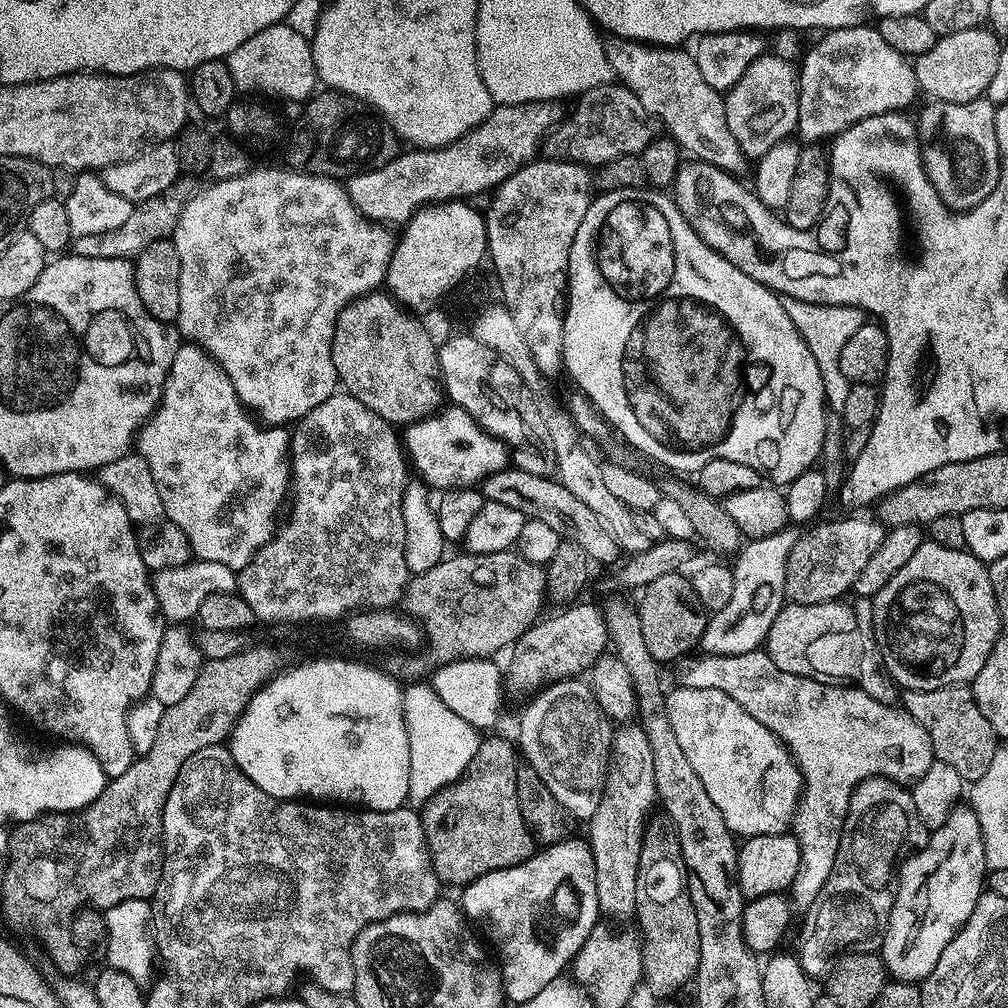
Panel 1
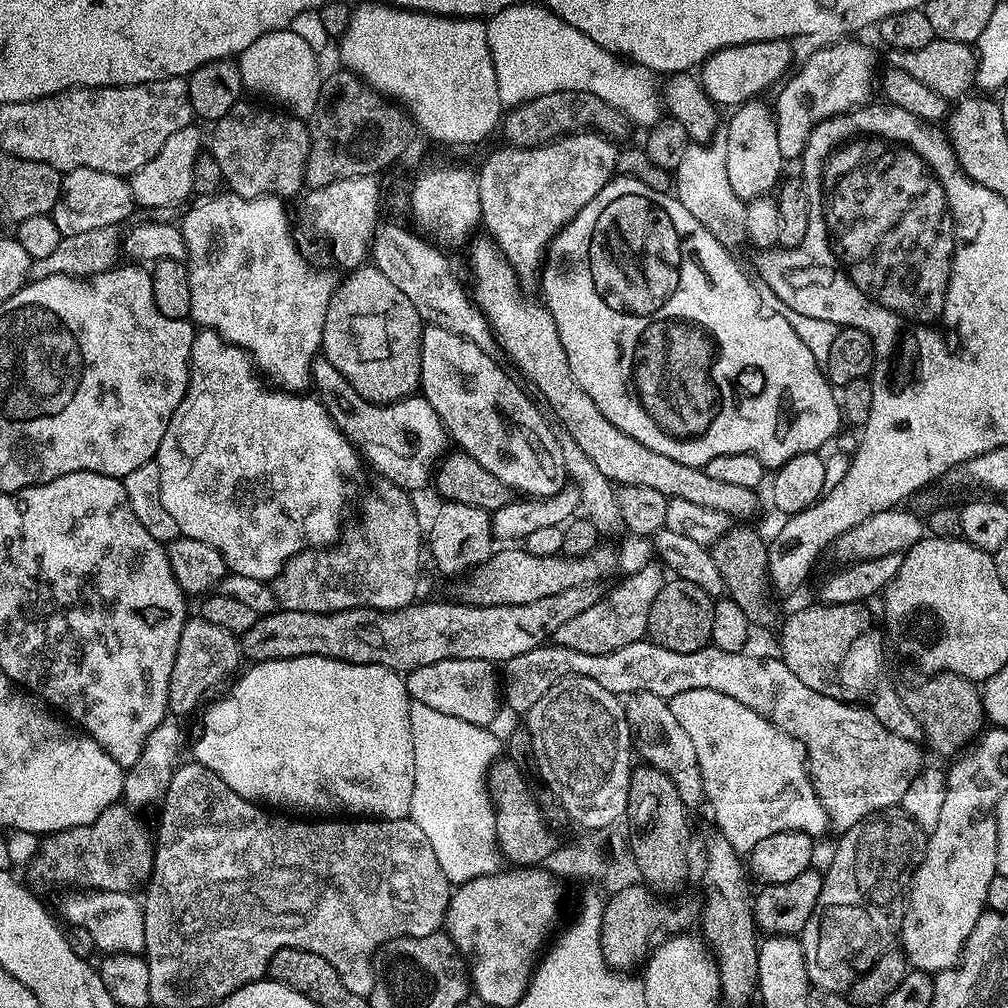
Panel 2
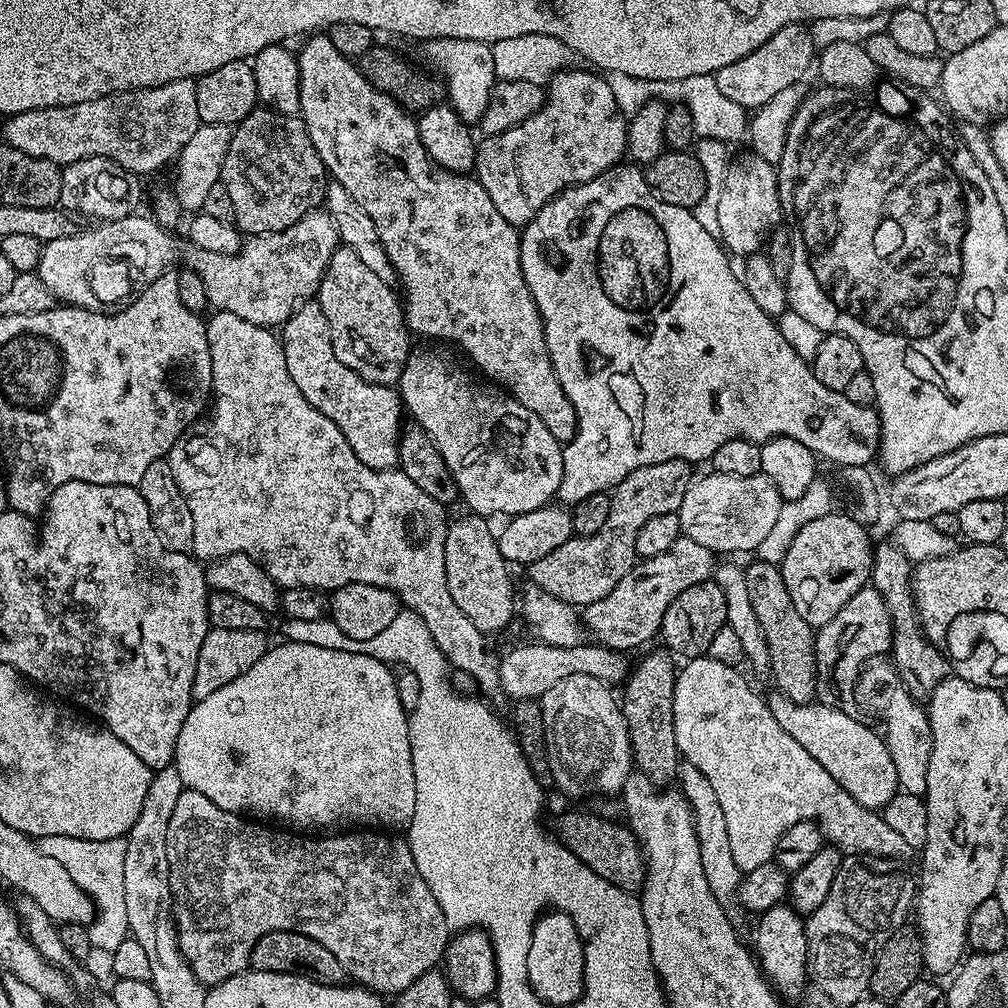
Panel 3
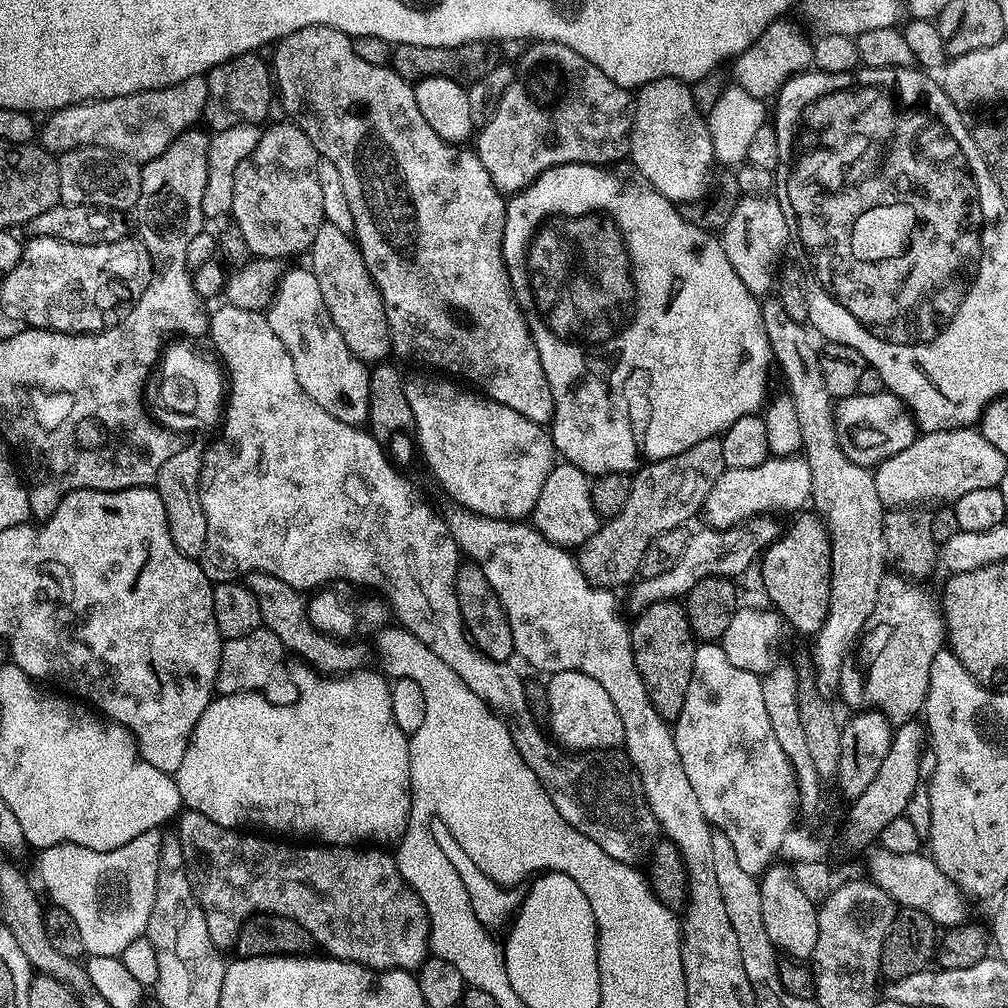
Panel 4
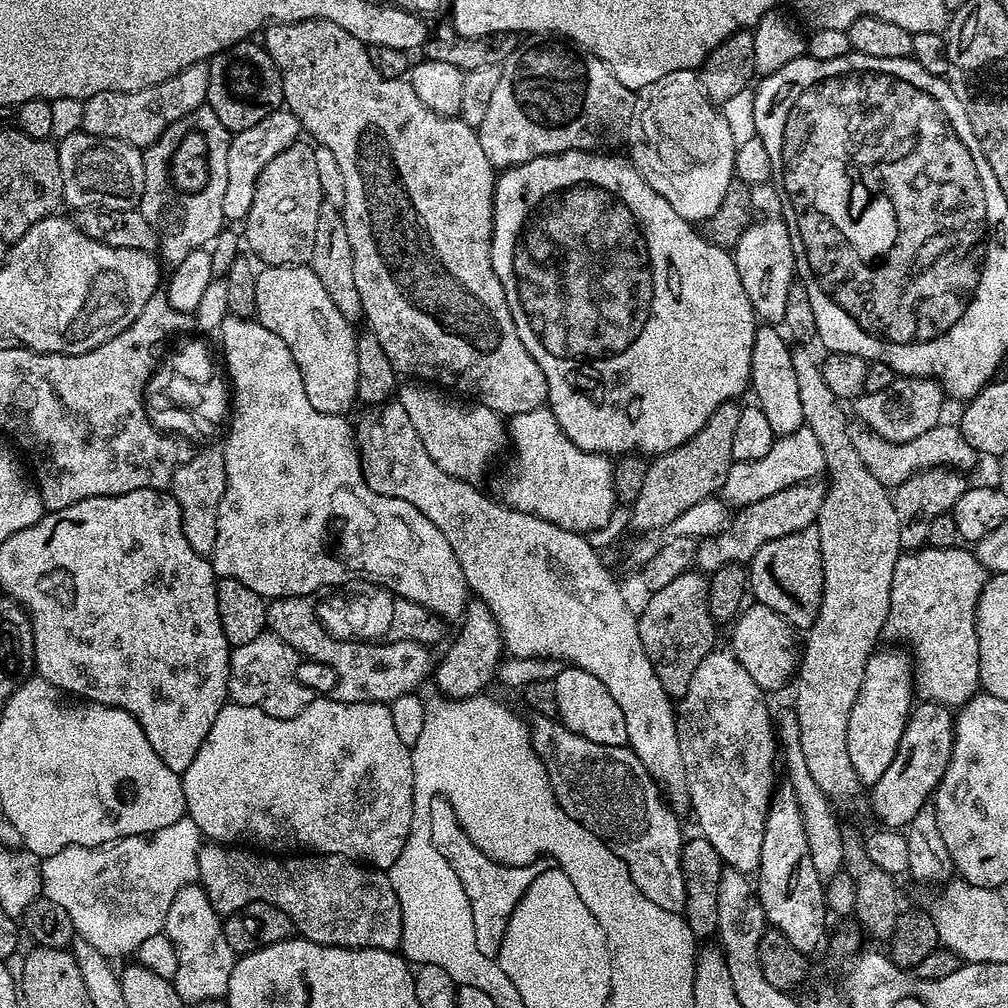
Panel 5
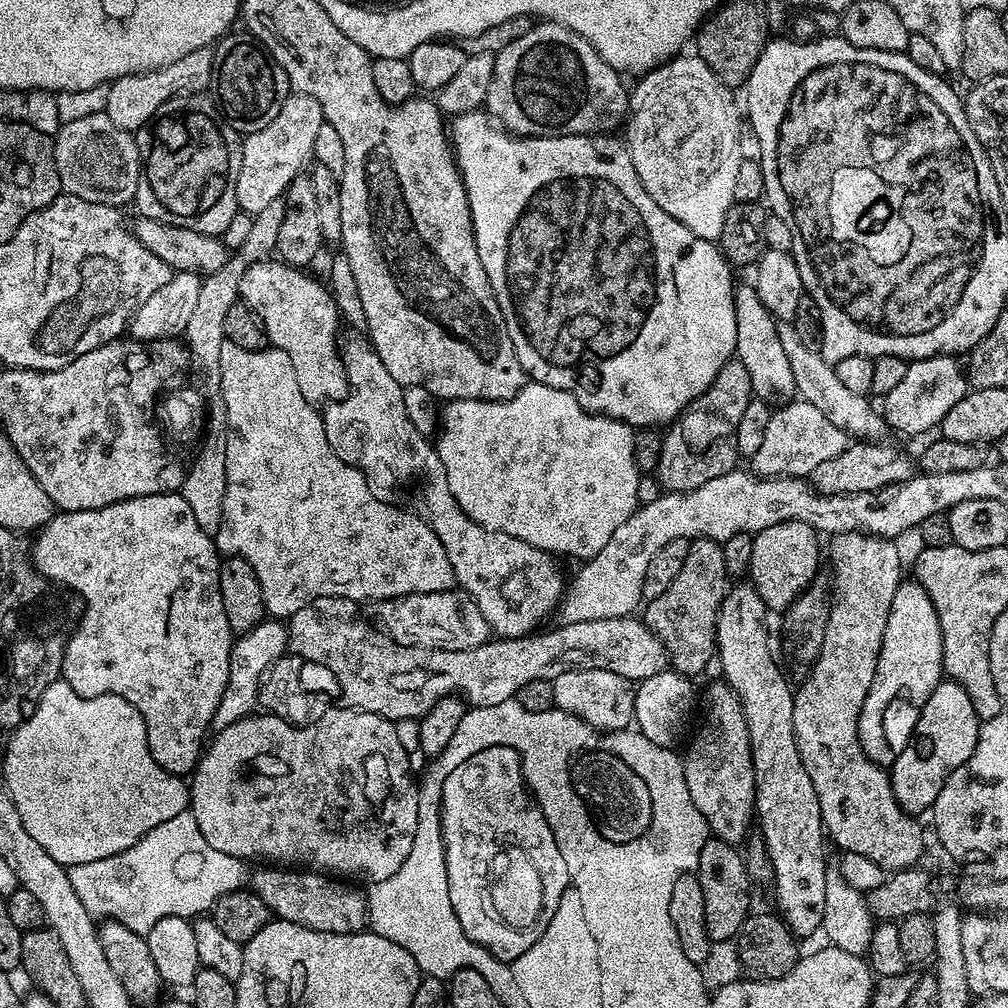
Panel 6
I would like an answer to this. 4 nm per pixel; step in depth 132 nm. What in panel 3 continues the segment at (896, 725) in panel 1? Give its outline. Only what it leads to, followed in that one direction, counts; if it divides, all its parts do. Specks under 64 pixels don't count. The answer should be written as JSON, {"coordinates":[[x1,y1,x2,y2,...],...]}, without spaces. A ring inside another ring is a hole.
{"coordinates":[[581,642,575,648,531,643,520,644,510,649,505,656,499,657,500,691,505,697,509,696,509,701,539,700,546,694,546,690,550,690,550,686,554,686,554,682,562,682,562,678,570,678,574,674,586,674,590,678,598,678,606,685,616,686,630,672,630,664,624,661,627,659,621,653,611,648,602,648,595,642],[773,691,766,703,778,726,806,750,817,762,862,806,873,810,882,810,894,798,898,791,896,767,890,756,890,750,884,744,884,736,879,731,867,728,860,718,846,714,840,707,828,704,799,704,784,695]]}

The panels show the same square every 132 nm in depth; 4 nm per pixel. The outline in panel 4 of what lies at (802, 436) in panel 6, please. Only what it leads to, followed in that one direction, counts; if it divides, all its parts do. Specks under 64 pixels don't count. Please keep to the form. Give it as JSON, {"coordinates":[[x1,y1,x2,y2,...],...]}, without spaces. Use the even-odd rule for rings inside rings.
{"coordinates":[[799,455,770,458,762,462,762,466,750,466,750,470,725,468,706,498,702,516,708,519,705,521,713,528,735,528,756,516,799,513,803,509,800,507,809,503,811,494,810,466,803,458]]}

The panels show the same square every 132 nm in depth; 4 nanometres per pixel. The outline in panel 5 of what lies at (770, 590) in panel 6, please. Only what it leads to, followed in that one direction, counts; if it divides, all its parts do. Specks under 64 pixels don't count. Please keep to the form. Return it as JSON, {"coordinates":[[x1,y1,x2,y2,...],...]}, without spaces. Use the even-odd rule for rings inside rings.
{"coordinates":[[815,526,766,542,747,565,748,588,755,603,765,604,796,630,807,630,818,618,824,593,822,546]]}

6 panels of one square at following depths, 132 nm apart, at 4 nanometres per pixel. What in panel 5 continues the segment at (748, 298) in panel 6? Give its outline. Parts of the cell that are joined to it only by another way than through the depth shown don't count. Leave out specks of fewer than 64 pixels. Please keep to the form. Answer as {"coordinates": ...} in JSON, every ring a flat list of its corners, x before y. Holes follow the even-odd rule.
{"coordinates":[[773,325,757,327,754,348,751,350,751,378,749,385,756,396,756,406,762,410,776,436,792,434,802,428,804,415,802,402,799,401,798,380,794,373,791,347,786,344,783,333]]}

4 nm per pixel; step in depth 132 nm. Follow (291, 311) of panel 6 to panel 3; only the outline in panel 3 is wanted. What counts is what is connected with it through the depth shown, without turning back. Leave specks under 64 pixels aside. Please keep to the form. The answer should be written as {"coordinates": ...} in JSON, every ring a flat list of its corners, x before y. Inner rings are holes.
{"coordinates":[[309,302,297,308,292,317,282,325,282,343,286,354,286,370,290,370,290,378,294,378,294,386,302,390,302,398,310,402,310,406,326,414,342,430,346,442,350,442,350,450,358,454,358,458,375,472,387,472,397,467,399,446,402,437,400,428,400,412,402,401,395,387,386,384,368,384,350,366,342,366,334,354,334,346,330,342,330,326,326,322,326,314,320,311,319,303]]}

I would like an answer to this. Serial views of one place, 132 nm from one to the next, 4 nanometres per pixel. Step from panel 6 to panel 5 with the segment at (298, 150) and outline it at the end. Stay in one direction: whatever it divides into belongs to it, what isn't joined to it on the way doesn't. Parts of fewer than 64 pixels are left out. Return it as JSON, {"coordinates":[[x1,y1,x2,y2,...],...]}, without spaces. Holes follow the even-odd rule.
{"coordinates":[[287,110,272,112,258,126,250,126,246,130,235,133,229,139,226,154,226,195,222,198,222,210,225,221,243,222,250,213,251,202,254,200,255,184,263,168,271,159,290,145,301,139,300,119]]}

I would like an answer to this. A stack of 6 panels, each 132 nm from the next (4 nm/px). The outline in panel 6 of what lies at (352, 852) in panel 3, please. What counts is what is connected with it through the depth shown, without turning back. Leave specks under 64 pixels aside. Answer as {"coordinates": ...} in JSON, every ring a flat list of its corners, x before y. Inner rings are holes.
{"coordinates":[[264,866,261,872,251,873,250,888,258,894,258,898,262,898,262,902,266,902,269,913,275,914,281,920,289,920,303,928,330,934,354,934,365,931,368,923,367,895,363,891,359,892,358,889,351,888,356,886,343,879,331,880,328,876,331,875,321,874,316,870,285,870,280,866]]}

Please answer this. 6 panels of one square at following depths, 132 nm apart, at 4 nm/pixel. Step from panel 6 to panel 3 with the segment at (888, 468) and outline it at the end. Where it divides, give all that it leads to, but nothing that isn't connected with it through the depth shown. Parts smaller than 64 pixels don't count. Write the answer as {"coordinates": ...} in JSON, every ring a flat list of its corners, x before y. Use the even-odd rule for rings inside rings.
{"coordinates":[[681,536,671,551,657,556,641,559,629,572,598,602,585,604,582,608,582,628,593,641,602,648,611,648,614,652,628,654,631,648,640,648,651,636,660,631,660,623,666,612,666,606,695,584,705,583,712,572,714,554,706,546,698,546,690,538]]}

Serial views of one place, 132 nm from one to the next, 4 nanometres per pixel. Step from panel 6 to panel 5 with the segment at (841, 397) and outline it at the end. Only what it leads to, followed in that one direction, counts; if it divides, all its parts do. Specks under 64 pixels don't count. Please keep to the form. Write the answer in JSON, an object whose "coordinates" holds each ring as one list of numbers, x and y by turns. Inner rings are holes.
{"coordinates":[[859,422,849,423,848,433,850,442,854,442,854,450,858,450,858,458,882,482,885,488,894,490,906,478,910,478,916,472,925,472,928,468,954,468,957,470,969,470,978,461,978,453,972,449,970,442,962,438,959,427,955,423,941,422,935,424,926,434,918,434,918,438,910,438,910,442,890,442,886,438,876,435]]}

